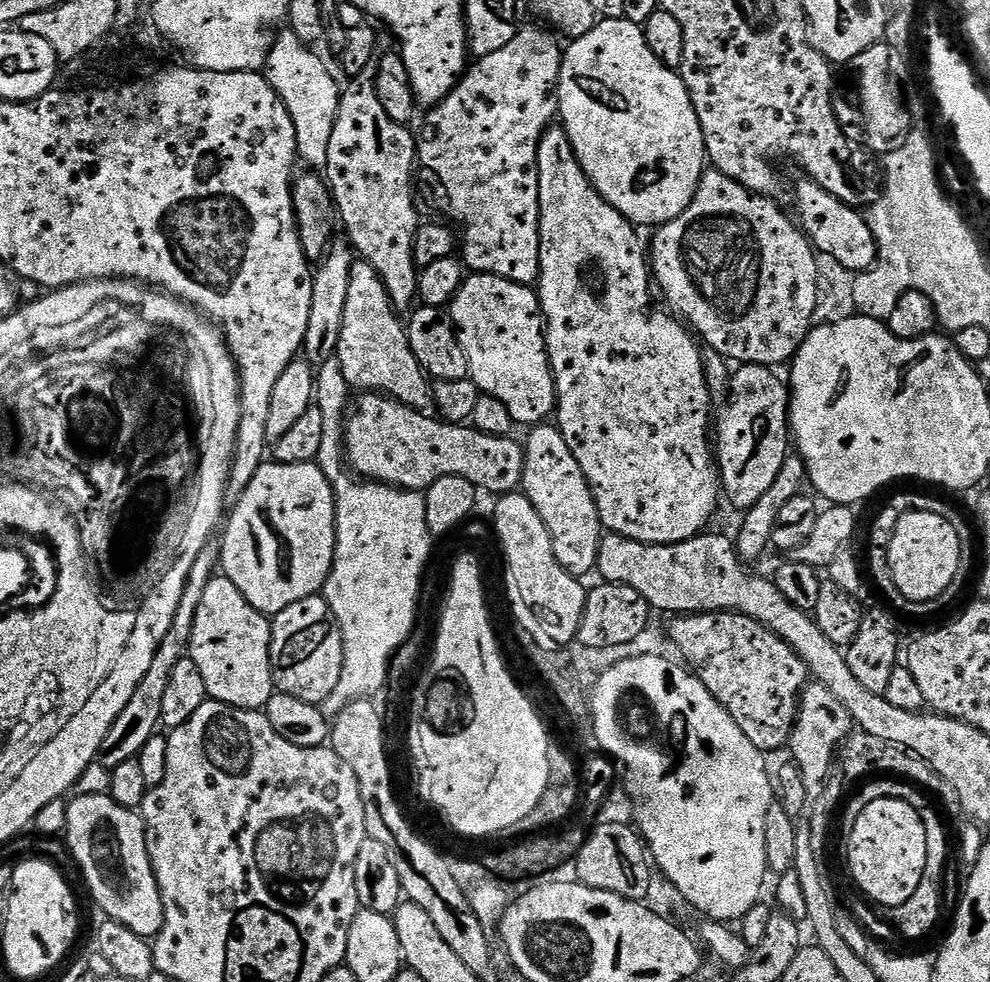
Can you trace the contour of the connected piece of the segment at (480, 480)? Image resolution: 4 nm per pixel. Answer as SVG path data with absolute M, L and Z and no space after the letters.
M364 392L361 397L357 404L355 401L344 426L344 450L348 467L357 477L374 480L378 484L391 484L394 488L426 490L438 482L438 478L457 476L466 478L478 490L484 491L485 488L495 494L515 492L523 485L524 450L519 443L515 444L515 439L482 434L471 426L447 423L435 415L425 414L378 392Z

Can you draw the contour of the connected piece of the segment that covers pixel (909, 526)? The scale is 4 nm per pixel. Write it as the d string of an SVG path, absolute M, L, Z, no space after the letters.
M905 511L888 542L888 561L894 582L907 600L926 602L938 598L958 574L960 543L954 526L933 512Z

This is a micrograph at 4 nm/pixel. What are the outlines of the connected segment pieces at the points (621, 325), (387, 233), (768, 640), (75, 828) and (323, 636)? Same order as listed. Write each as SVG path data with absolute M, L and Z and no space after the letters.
M562 126L548 127L538 142L538 198L540 199L538 295L540 311L544 313L544 341L548 344L548 360L552 363L552 377L556 379L555 423L566 438L566 446L570 446L570 454L574 454L578 466L582 466L582 474L586 474L586 482L598 506L600 521L611 535L625 536L643 544L686 542L701 535L711 525L708 523L716 512L716 503L721 503L722 500L720 473L714 448L710 443L710 421L714 416L714 408L712 412L713 393L709 389L708 380L704 377L705 353L700 352L701 345L687 323L681 322L671 311L663 312L660 308L652 308L654 284L650 279L650 260L646 255L645 241L644 244L640 241L640 236L636 233L639 232L637 225L631 224L618 209L610 206L610 202L603 200L595 186L588 181L588 176L574 154L574 146Z
M369 70L351 77L347 83L348 85L343 85L340 93L340 105L337 108L337 118L334 122L333 133L330 137L330 154L328 155L328 167L326 169L326 183L332 190L332 199L336 202L339 223L342 225L343 231L344 228L348 231L349 238L347 237L347 239L351 247L358 253L359 259L370 262L370 266L374 266L374 270L378 270L378 276L382 278L382 282L390 294L390 302L396 309L405 310L404 308L408 307L408 309L411 309L418 300L416 295L418 267L414 256L414 240L418 227L418 219L416 220L416 200L412 197L412 180L414 184L414 169L418 164L416 158L416 136L413 135L413 133L408 133L409 129L405 127L405 125L394 122L394 118L390 118L390 114L386 114L386 110L382 110L382 102L378 102L375 71Z
M698 612L680 614L672 624L672 640L681 652L683 663L699 678L702 686L738 722L738 730L758 746L765 754L776 752L792 739L792 728L796 725L796 713L800 706L800 693L810 680L808 667L796 651L778 634L766 626L754 622L754 618L741 612Z
M80 796L68 804L68 848L88 883L92 900L107 919L154 938L162 930L164 907L146 846L144 818L139 811L118 806L111 796Z
M323 595L302 598L302 602L286 606L286 610L271 617L270 623L270 662L275 691L290 694L290 698L298 698L302 702L317 706L323 704L326 698L330 698L330 694L334 694L338 678L342 678L344 661L344 643L340 627Z

